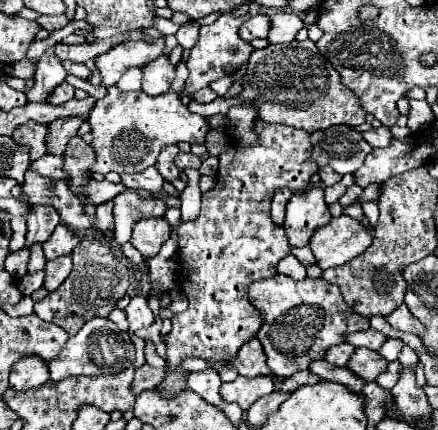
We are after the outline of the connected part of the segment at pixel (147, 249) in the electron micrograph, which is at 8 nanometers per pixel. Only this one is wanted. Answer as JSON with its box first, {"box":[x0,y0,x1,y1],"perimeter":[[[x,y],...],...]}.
{"box":[131,218,169,258],"perimeter":[[[165,218],[139,220],[131,236],[131,244],[145,258],[153,258],[165,240],[169,240],[169,222]]]}

